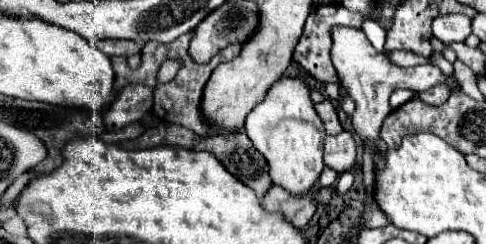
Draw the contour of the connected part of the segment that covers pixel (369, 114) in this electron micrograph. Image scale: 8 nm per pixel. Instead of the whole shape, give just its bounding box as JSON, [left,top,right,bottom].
[332,27,458,147]

